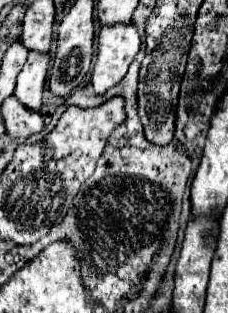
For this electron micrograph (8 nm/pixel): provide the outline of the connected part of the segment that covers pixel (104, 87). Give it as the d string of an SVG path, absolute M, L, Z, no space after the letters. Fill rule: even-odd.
M105 24L99 32L97 62L93 66L91 84L95 82L95 94L105 94L125 74L135 54L139 52L141 38L137 26L129 24Z

